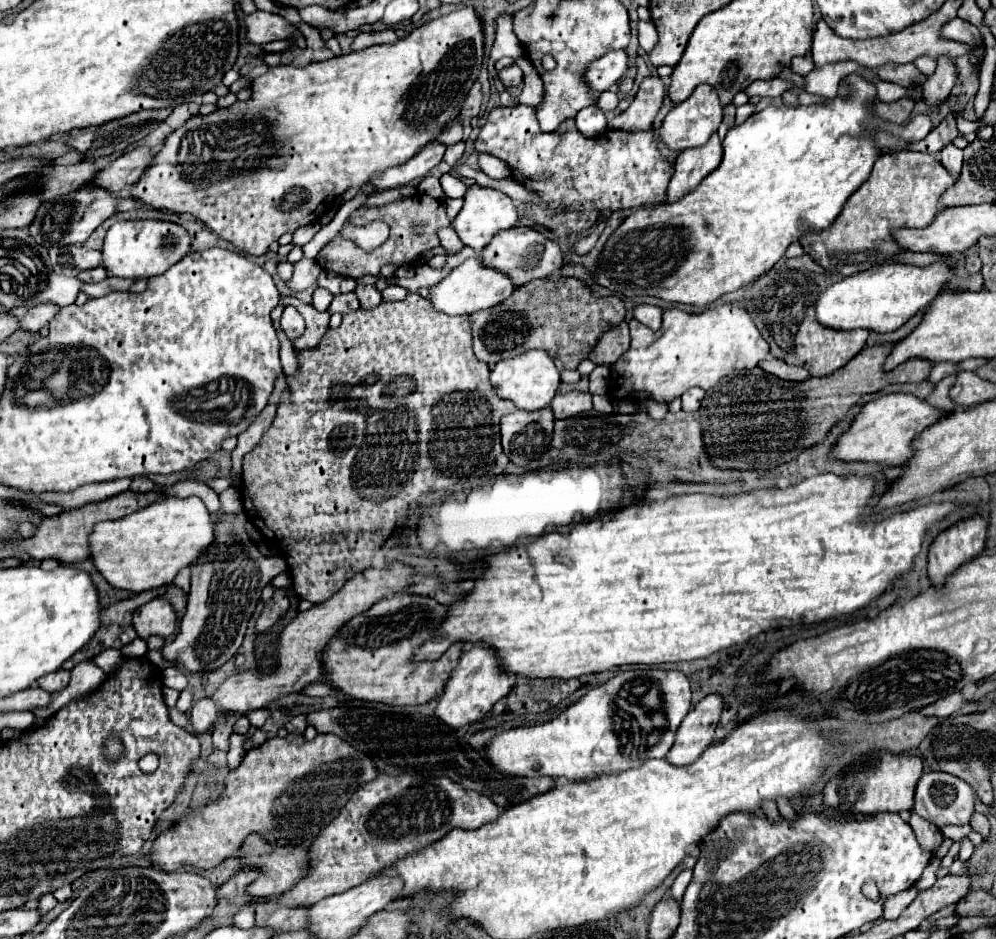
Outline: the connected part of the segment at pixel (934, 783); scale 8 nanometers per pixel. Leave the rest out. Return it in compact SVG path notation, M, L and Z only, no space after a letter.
M924 772L916 786L912 812L922 816L936 828L942 828L948 824L968 824L970 816L974 814L974 800L976 800L976 794L972 786L966 784L964 780L946 772Z

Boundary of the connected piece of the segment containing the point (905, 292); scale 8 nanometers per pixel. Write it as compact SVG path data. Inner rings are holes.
M934 262L932 266L918 268L908 264L882 264L862 274L842 278L830 284L816 300L816 320L834 330L866 328L870 332L886 334L898 330L910 316L926 308L942 286L950 280L950 268L946 262Z

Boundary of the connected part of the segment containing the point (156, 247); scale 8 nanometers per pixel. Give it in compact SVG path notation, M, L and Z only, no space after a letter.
M122 220L110 226L104 238L102 264L108 274L118 278L152 278L164 274L170 266L180 262L190 250L190 234L184 226L168 220Z

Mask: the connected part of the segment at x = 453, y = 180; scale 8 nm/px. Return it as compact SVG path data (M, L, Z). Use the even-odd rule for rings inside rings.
M444 174L440 178L442 182L442 190L448 194L448 198L462 198L462 194L466 194L470 190L470 184L462 182L460 178L452 176L452 174Z

